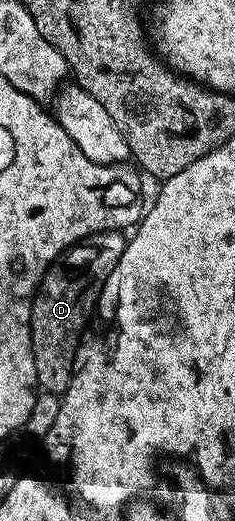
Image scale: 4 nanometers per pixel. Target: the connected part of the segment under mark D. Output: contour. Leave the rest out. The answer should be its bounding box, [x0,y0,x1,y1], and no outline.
[30,231,127,394]

